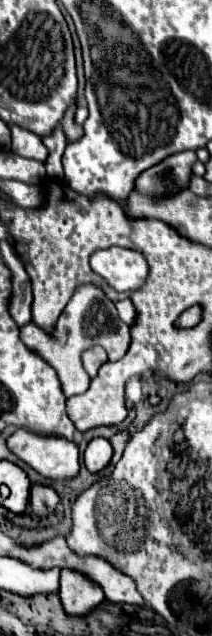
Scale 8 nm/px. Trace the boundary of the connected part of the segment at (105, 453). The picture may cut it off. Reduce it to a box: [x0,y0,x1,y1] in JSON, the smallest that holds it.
[84,439,112,473]

